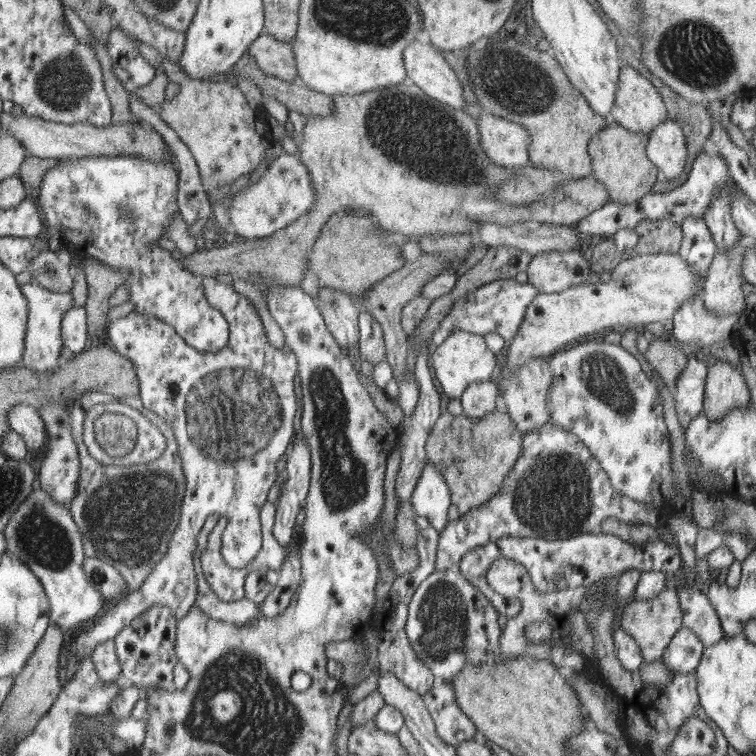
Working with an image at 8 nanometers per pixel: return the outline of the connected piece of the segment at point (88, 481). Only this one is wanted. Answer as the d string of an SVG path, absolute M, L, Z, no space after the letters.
M96 391L85 392L77 397L69 410L73 439L80 452L80 476L79 492L69 502L72 509L73 519L84 538L85 554L109 564L117 569L120 575L126 580L128 590L136 592L142 588L142 584L149 579L154 572L153 568L164 558L166 551L173 542L174 531L178 528L178 521L181 518L181 502L185 496L186 478L184 466L181 464L180 445L176 439L173 428L160 415L153 413L144 407L146 417L158 428L161 428L166 437L166 450L160 459L151 463L139 464L126 467L122 462L114 461L112 464L104 464L89 452L89 445L85 444L84 432L86 422L86 408L92 406L92 398Z

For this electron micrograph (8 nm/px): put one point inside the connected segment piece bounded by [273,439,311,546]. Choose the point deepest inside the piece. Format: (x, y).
(293, 496)

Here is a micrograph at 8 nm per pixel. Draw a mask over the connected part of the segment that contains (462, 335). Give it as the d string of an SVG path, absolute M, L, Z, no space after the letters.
M464 330L454 331L444 343L437 345L429 357L434 368L433 376L438 380L442 392L452 399L460 398L470 384L488 380L496 368L494 352L486 348L482 335Z

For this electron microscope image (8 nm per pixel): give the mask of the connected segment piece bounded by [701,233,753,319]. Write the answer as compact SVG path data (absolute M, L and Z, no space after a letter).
M740 233L740 241L730 251L718 251L715 253L708 276L703 282L701 297L705 307L713 314L721 314L726 319L735 317L745 310L745 294L741 287L742 261L745 251L752 246L751 236Z

